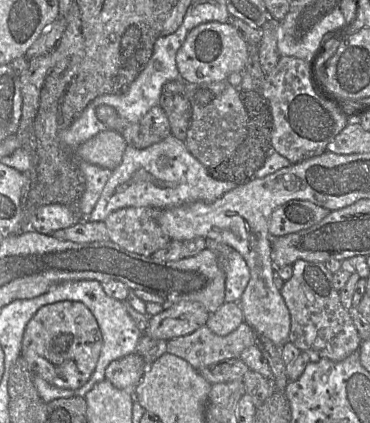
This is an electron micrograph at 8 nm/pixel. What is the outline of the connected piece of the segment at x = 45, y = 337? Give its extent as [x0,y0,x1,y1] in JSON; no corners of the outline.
[21,301,102,390]

